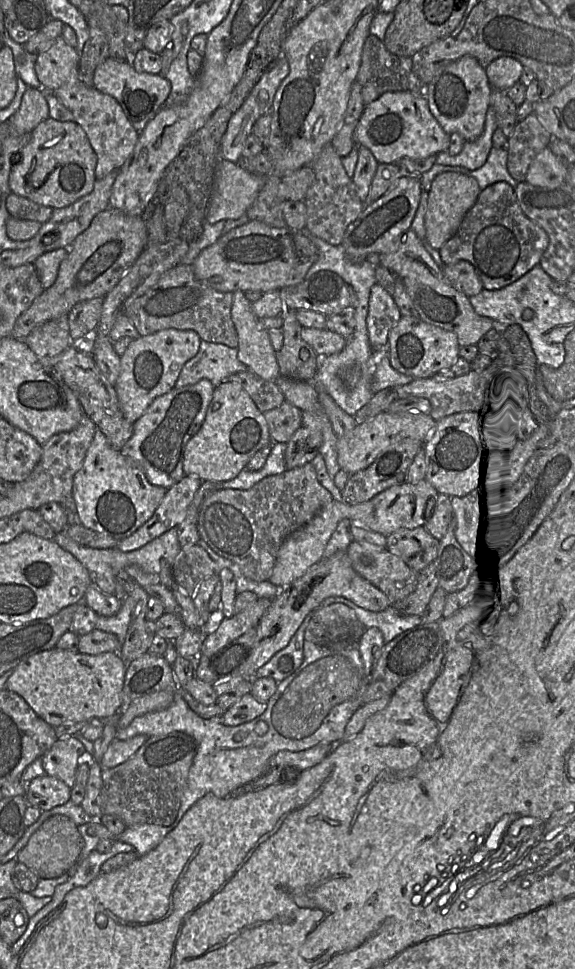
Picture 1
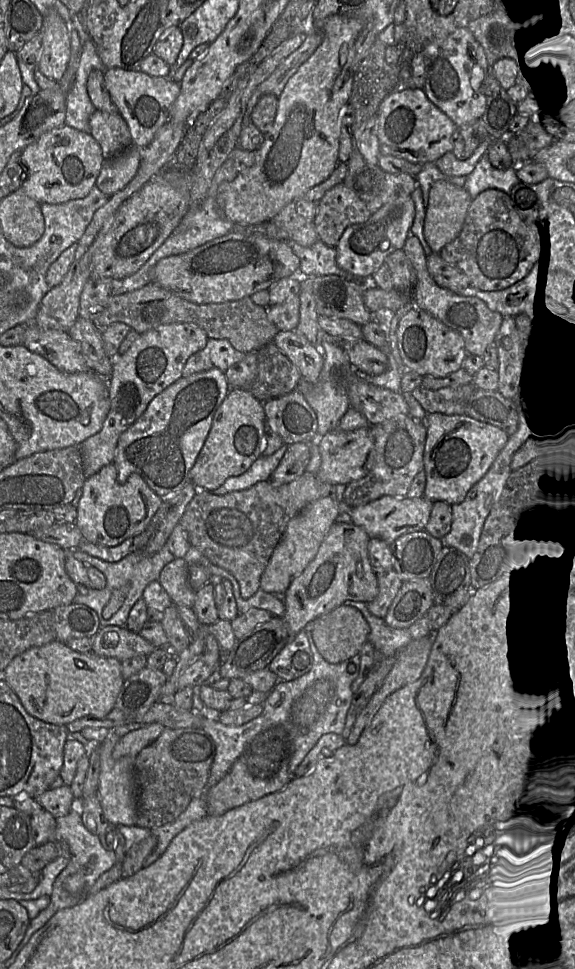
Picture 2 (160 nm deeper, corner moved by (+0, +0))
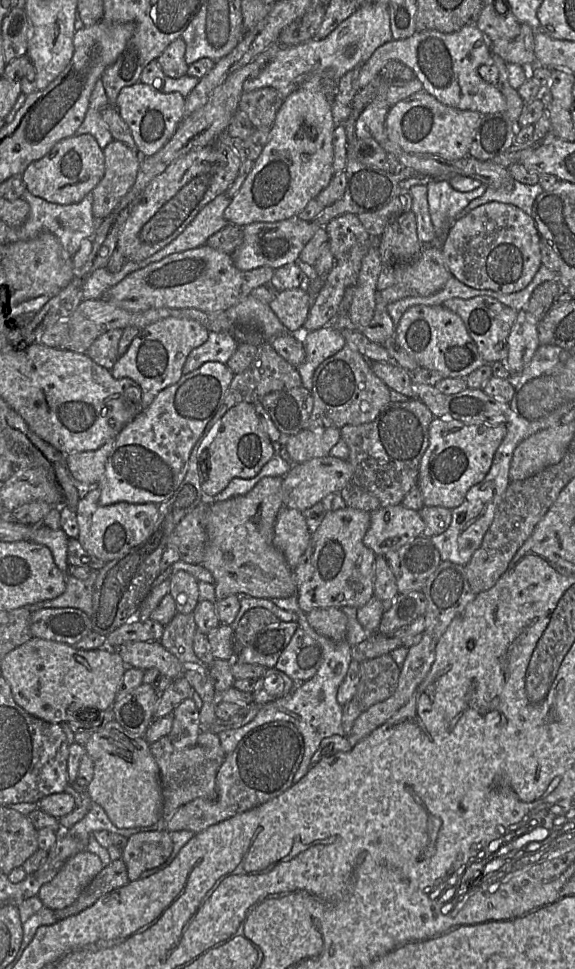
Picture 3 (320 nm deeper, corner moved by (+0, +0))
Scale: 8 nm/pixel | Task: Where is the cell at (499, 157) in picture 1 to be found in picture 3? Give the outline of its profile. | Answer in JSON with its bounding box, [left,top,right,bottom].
[459,181,544,216]

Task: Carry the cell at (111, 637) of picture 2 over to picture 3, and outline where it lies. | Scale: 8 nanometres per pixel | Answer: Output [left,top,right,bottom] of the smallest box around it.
[117,641,184,680]

